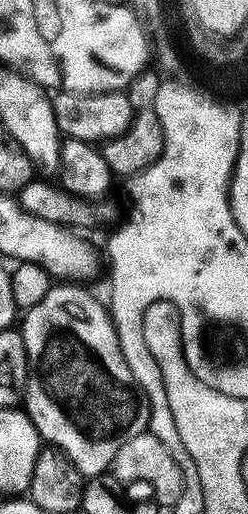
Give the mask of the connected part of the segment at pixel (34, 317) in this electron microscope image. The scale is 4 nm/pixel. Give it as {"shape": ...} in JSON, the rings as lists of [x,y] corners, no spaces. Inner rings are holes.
{"shape":[[[52,285],[45,300],[33,304],[33,308],[22,315],[21,333],[27,353],[27,415],[33,420],[40,439],[48,447],[60,450],[82,472],[84,479],[88,479],[108,473],[121,444],[148,429],[151,404],[121,352],[108,307],[79,286],[82,285]]]}

